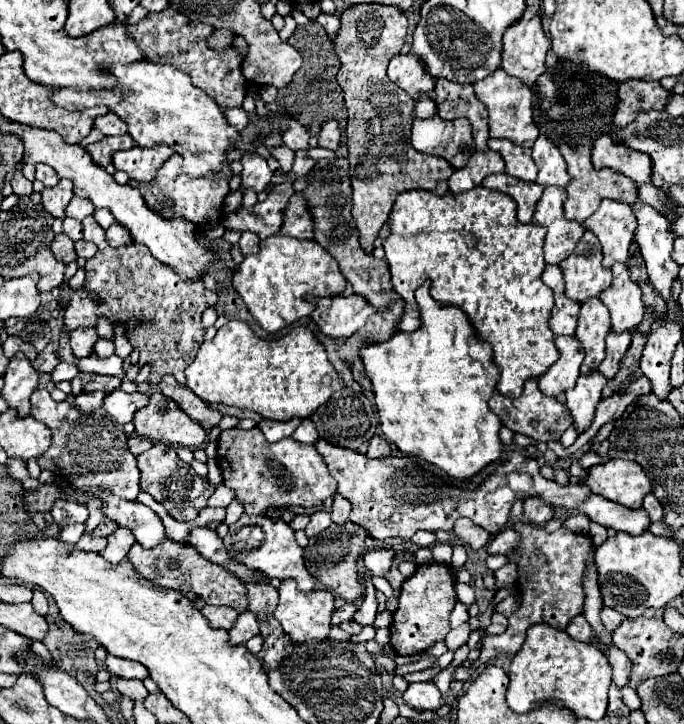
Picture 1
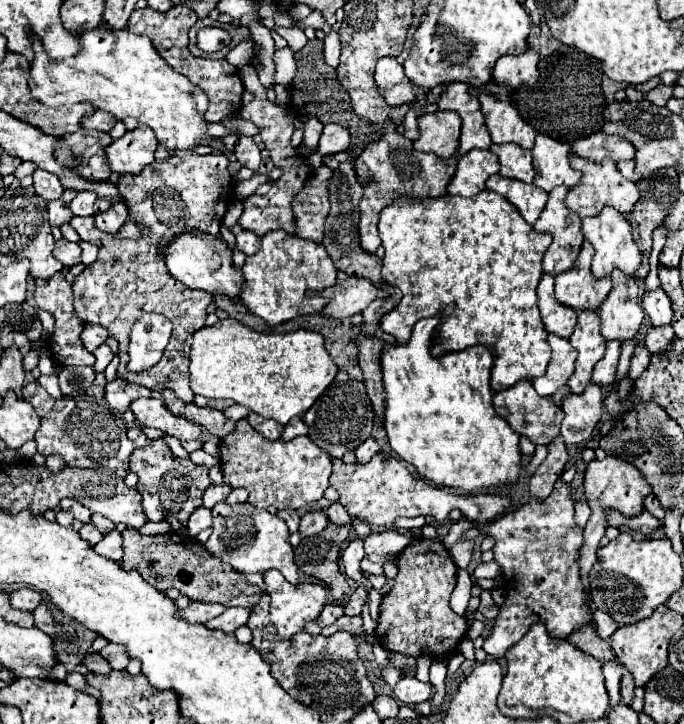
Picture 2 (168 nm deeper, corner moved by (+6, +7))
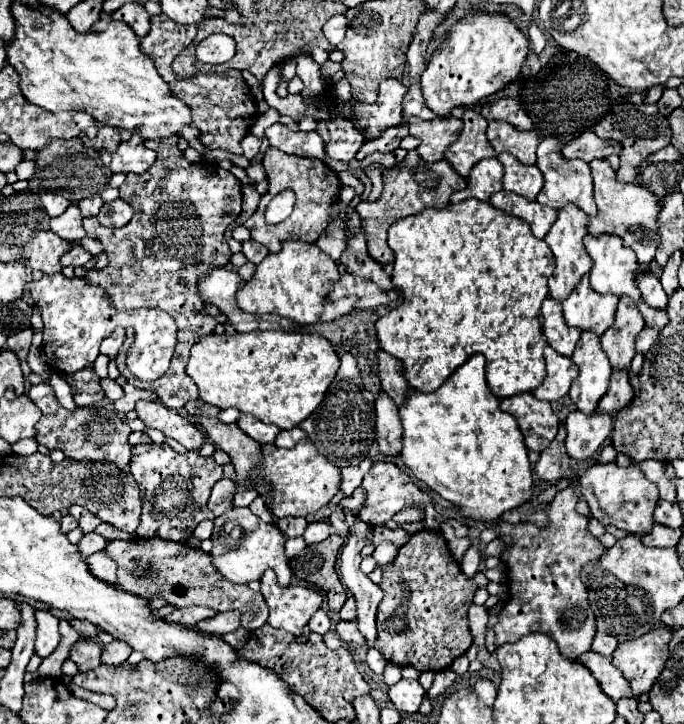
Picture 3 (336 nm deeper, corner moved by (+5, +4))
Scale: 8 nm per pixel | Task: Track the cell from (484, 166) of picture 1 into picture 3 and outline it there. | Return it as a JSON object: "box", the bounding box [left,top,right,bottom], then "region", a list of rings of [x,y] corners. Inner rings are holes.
{"box":[451,158,503,202],"region":[[[497,158],[481,160],[477,166],[473,166],[467,188],[461,192],[455,192],[451,196],[451,202],[463,202],[467,198],[477,198],[481,202],[489,202],[491,194],[501,190],[501,178],[503,178],[503,164]]]}

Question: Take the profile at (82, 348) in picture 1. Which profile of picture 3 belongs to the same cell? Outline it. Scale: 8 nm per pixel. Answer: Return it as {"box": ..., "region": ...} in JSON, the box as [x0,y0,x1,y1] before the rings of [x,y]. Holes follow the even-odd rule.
{"box":[101,328,125,360],"region":[[[117,328],[109,338],[101,342],[101,354],[109,356],[109,360],[117,360],[117,354],[125,342],[125,328]]]}

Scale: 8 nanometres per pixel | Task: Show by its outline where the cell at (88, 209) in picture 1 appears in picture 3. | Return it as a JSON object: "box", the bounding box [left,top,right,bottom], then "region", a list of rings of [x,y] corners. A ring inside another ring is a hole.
{"box":[77,194,103,216],"region":[[[95,194],[95,196],[91,196],[91,198],[79,200],[77,206],[79,206],[79,210],[81,210],[83,216],[97,216],[97,214],[99,214],[99,208],[103,206],[103,200],[101,200],[99,194]]]}

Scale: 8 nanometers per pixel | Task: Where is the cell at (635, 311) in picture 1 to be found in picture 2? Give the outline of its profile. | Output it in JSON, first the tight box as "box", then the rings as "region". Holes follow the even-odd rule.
{"box":[600,271,644,341],"region":[[[612,271],[612,291],[602,301],[600,319],[602,319],[602,337],[626,341],[632,339],[644,319],[644,309],[638,303],[638,285],[636,279]]]}

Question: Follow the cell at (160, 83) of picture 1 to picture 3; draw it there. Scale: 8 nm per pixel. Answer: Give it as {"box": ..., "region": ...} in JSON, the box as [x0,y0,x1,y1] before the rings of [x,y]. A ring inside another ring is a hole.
{"box":[7,2,191,140],"region":[[[13,2],[11,6],[11,14],[15,18],[15,36],[7,42],[7,62],[19,72],[19,86],[27,102],[41,106],[49,112],[87,112],[97,122],[107,124],[111,128],[125,128],[131,132],[139,130],[145,140],[173,136],[183,126],[191,124],[189,106],[169,92],[167,82],[155,70],[153,60],[141,52],[139,38],[135,38],[135,32],[125,22],[109,20],[109,16],[105,16],[95,22],[89,32],[79,34],[73,30],[67,16],[59,14],[57,10],[31,8],[21,2]]]}

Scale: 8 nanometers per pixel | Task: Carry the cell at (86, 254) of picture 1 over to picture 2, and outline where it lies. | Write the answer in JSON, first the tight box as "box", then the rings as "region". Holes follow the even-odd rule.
{"box":[78,241,98,265],"region":[[[78,241],[78,245],[82,249],[82,263],[84,265],[92,265],[96,261],[96,255],[98,255],[96,247],[90,245],[90,243],[86,243],[86,241]]]}

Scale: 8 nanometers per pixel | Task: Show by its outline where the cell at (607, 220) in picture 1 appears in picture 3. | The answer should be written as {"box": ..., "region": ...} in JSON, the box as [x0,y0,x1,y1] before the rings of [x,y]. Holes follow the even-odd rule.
{"box":[585,234,641,302],"region":[[[603,234],[603,236],[585,236],[585,248],[591,254],[593,260],[593,270],[591,270],[591,288],[599,294],[613,294],[617,298],[629,296],[633,302],[641,300],[639,288],[635,286],[635,274],[641,268],[635,252],[631,252],[627,246],[623,246],[623,240],[613,236],[613,234]]]}

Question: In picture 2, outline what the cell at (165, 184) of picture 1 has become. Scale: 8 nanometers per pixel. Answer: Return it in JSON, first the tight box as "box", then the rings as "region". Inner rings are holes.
{"box":[70,151,232,403],"region":[[[190,151],[188,155],[170,155],[162,161],[154,161],[150,167],[144,167],[142,173],[138,175],[122,175],[118,181],[120,187],[120,195],[128,201],[130,205],[130,217],[128,223],[122,225],[122,229],[116,235],[106,235],[102,231],[98,231],[94,216],[73,216],[70,225],[78,231],[82,241],[94,243],[98,247],[98,259],[88,265],[82,275],[78,275],[72,283],[72,291],[74,291],[74,309],[78,319],[82,319],[82,323],[98,323],[102,327],[106,327],[110,331],[110,337],[118,339],[120,343],[120,365],[118,365],[118,373],[136,385],[144,385],[150,391],[162,391],[162,389],[172,389],[182,401],[190,403],[194,399],[194,393],[188,387],[188,355],[190,355],[190,343],[192,343],[192,335],[194,331],[204,327],[206,321],[206,307],[212,303],[212,295],[206,291],[194,291],[190,287],[186,287],[184,283],[176,281],[168,271],[166,265],[162,261],[162,257],[156,251],[156,245],[160,239],[172,239],[174,235],[178,235],[180,231],[188,231],[188,229],[196,229],[196,231],[206,231],[210,235],[220,235],[220,225],[222,225],[222,217],[228,209],[228,201],[230,201],[230,193],[232,193],[232,177],[228,173],[228,157],[226,155],[198,155],[194,151]],[[144,313],[162,313],[170,319],[170,323],[174,325],[172,329],[172,337],[170,343],[162,355],[162,359],[150,367],[150,371],[140,371],[138,375],[134,375],[132,371],[126,371],[126,347],[130,343],[130,327],[134,327],[134,323],[144,315]]]}

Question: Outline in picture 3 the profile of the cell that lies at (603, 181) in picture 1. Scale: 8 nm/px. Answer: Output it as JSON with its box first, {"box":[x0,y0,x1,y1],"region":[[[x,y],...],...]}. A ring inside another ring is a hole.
{"box":[589,160,659,266],"region":[[[593,160],[591,164],[593,182],[595,182],[595,204],[599,210],[599,218],[591,220],[589,232],[591,234],[617,234],[623,238],[623,242],[637,254],[637,262],[641,266],[647,266],[651,260],[655,260],[655,250],[659,246],[659,198],[651,194],[647,188],[639,184],[625,184],[615,178],[615,170],[609,166],[607,160]]]}

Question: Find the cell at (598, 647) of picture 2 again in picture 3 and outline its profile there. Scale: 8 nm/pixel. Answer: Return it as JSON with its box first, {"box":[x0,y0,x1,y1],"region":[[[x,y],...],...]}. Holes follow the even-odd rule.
{"box":[579,652,633,702],"region":[[[587,652],[579,656],[579,662],[589,668],[589,672],[599,682],[601,690],[613,700],[619,702],[619,698],[631,698],[633,692],[629,688],[629,682],[623,678],[623,674],[611,664],[611,658],[605,658],[597,652]]]}

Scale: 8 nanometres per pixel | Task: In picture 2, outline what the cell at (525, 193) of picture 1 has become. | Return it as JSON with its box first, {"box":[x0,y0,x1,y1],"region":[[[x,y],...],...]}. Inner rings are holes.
{"box":[486,175,548,225],"region":[[[492,175],[486,181],[486,187],[506,197],[530,225],[534,225],[534,221],[538,219],[548,197],[546,191],[534,187],[532,183],[526,185],[518,183],[518,179],[502,179],[502,175]]]}

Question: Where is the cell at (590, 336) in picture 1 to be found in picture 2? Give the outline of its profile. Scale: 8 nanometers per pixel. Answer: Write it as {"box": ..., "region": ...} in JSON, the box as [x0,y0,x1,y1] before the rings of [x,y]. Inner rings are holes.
{"box":[568,311,606,393],"region":[[[596,311],[578,313],[578,323],[574,333],[570,335],[570,343],[578,351],[578,359],[576,359],[574,375],[568,381],[568,387],[574,393],[582,393],[584,387],[590,383],[592,367],[596,365],[596,361],[604,357],[604,349],[606,349],[606,339],[602,339]]]}

